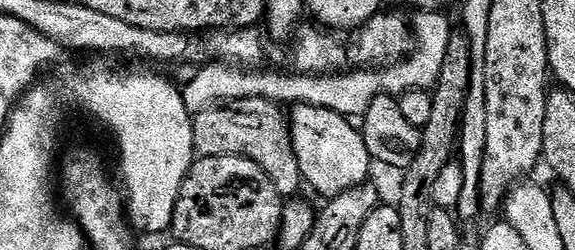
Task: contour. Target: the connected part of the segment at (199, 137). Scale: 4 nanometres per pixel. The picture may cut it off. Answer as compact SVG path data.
M247 99L218 102L194 114L193 149L198 156L247 157L271 177L275 189L283 197L293 197L303 187L299 161L295 157L293 134L289 128L289 116L278 104L271 100Z

